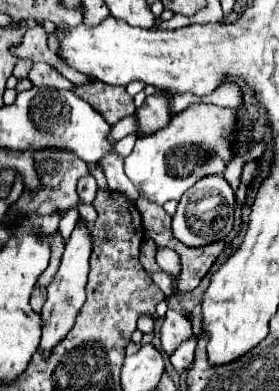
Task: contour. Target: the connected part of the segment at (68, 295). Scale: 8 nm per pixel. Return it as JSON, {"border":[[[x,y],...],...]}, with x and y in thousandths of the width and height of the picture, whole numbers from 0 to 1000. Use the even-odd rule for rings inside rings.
{"border":[[[301,563],[280,568],[280,578],[265,583],[244,624],[237,624],[237,639],[229,639],[229,655],[222,655],[222,670],[215,670],[215,685],[208,696],[194,701],[186,721],[172,726],[172,762],[151,783],[151,875],[143,875],[143,900],[151,910],[179,910],[194,880],[222,875],[237,849],[251,849],[251,839],[265,834],[265,818],[308,767],[308,711],[315,711],[315,696],[323,696],[323,645],[330,645],[330,609],[323,609],[323,593],[301,573]]]}

